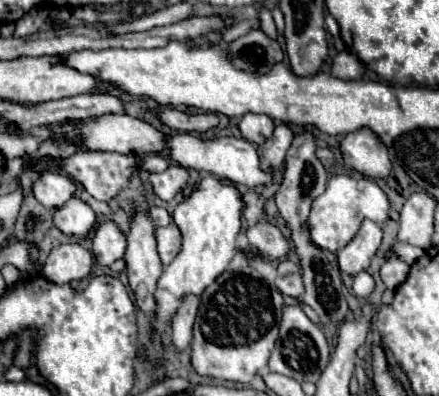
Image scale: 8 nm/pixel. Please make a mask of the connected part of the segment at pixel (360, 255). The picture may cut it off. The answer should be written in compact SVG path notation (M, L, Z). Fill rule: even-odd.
M364 221L362 229L356 233L356 237L344 249L340 249L336 253L340 271L348 273L348 275L358 275L360 271L366 271L372 257L376 255L378 247L380 247L380 241L382 241L380 225L376 225L372 221Z

